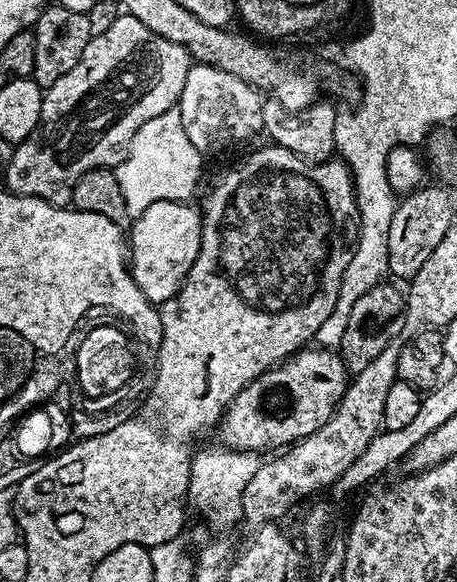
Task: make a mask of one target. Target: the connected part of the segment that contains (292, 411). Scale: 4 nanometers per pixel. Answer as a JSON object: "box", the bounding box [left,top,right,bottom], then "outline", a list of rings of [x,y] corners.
{"box":[218,347,350,454],"outline":[[[305,347],[298,353],[293,353],[291,358],[280,362],[272,369],[267,369],[258,379],[254,379],[228,404],[228,410],[220,418],[218,434],[219,444],[226,449],[241,449],[244,453],[263,454],[264,449],[280,451],[291,446],[306,435],[318,431],[322,423],[326,423],[336,412],[336,404],[344,398],[348,390],[350,374],[344,368],[344,361],[339,352],[329,351],[324,347]]]}

